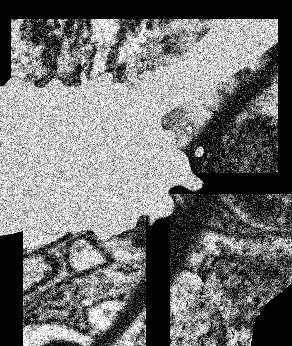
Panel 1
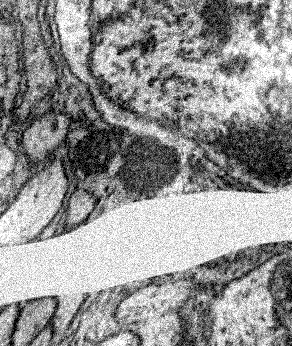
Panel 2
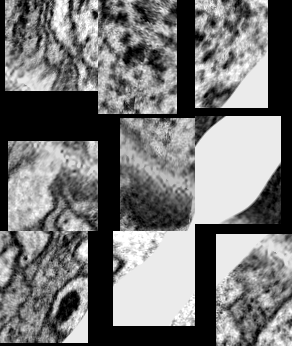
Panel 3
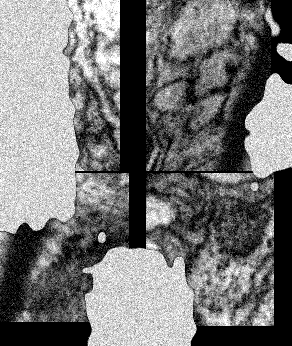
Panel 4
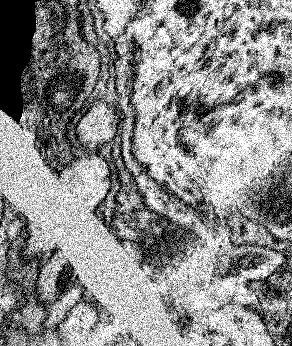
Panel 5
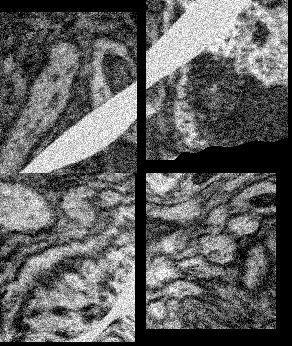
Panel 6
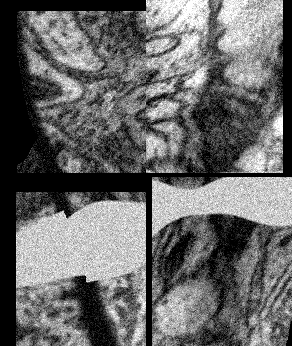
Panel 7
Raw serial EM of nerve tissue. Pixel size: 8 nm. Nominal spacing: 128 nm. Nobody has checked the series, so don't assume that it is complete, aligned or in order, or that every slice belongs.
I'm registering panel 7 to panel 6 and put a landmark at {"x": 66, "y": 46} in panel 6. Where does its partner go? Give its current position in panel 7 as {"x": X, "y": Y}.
{"x": 106, "y": 68}

